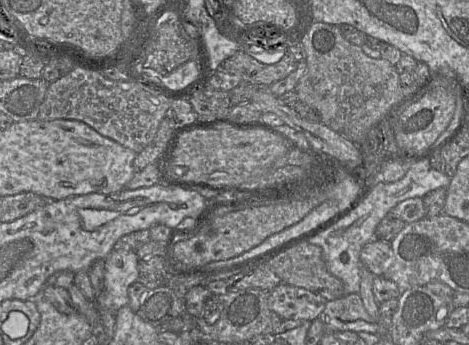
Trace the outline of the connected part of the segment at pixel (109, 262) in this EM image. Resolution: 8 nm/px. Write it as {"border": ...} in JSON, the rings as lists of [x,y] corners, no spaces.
{"border":[[[113,249],[105,258],[104,289],[95,298],[96,308],[114,308],[115,310],[128,305],[129,286],[138,279],[139,259],[133,250]]]}

